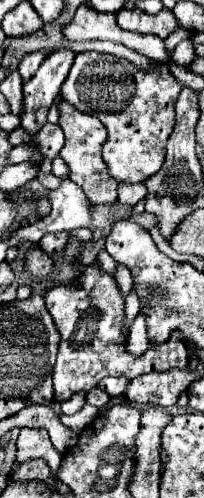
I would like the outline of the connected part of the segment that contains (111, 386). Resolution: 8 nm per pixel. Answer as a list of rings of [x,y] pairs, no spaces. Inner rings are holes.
[[[108,377],[106,380],[102,380],[102,384],[98,384],[100,390],[104,390],[110,397],[120,396],[122,392],[125,392],[126,386],[129,384],[129,380],[126,378],[113,378]]]

